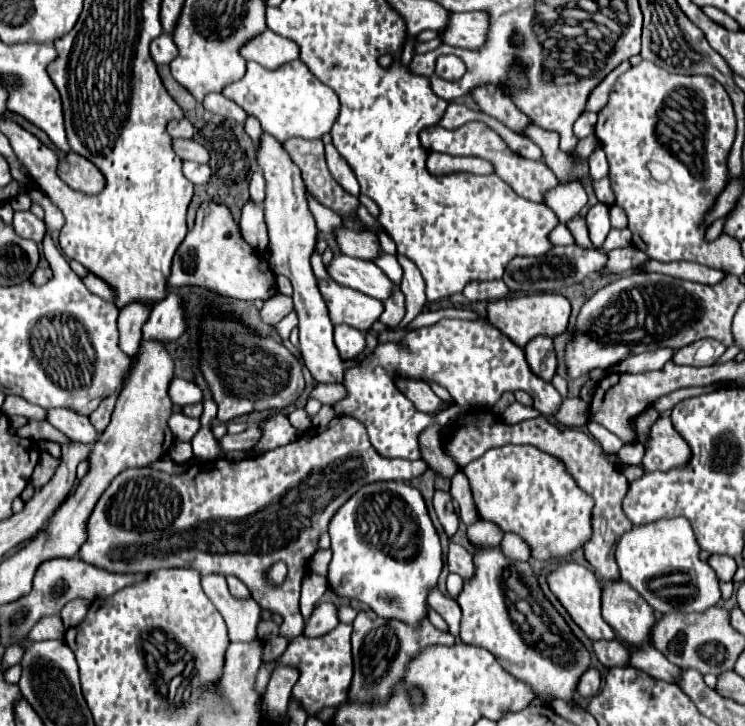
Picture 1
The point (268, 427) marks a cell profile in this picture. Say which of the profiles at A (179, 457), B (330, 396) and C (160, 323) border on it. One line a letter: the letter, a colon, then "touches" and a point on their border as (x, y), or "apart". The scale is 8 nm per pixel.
A: apart
B: apart
C: apart

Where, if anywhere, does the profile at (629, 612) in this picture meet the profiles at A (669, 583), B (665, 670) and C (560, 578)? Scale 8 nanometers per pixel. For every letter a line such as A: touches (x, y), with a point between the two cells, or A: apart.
A: touches (638, 593)
B: touches (638, 646)
C: touches (601, 612)

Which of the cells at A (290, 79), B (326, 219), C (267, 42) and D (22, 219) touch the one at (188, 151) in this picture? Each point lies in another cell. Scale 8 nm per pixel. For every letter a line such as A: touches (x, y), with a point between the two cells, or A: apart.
A: apart
B: apart
C: apart
D: apart

